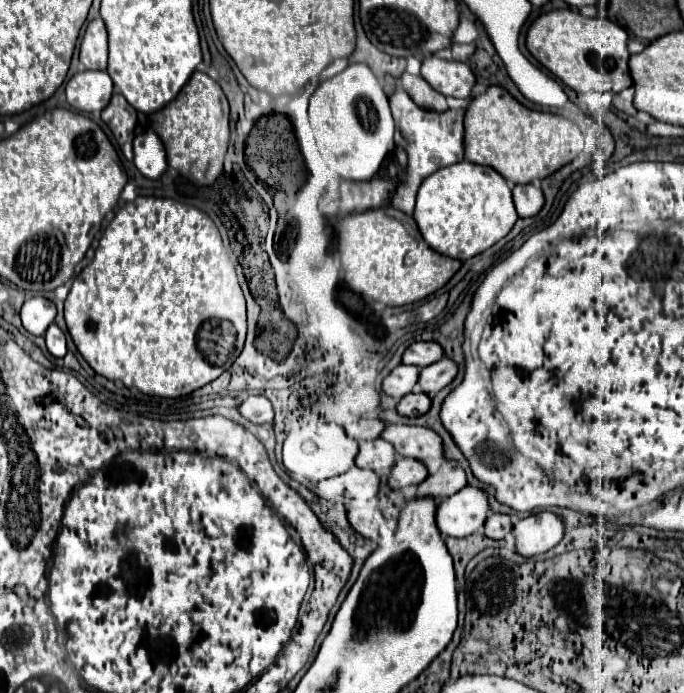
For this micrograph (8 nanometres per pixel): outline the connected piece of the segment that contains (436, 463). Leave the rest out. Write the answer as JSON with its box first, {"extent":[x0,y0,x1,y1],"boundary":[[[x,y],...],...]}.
{"extent":[382,425,444,471],"boundary":[[[388,425],[382,433],[382,439],[390,441],[398,455],[424,461],[430,471],[436,471],[444,461],[442,437],[428,427]]]}

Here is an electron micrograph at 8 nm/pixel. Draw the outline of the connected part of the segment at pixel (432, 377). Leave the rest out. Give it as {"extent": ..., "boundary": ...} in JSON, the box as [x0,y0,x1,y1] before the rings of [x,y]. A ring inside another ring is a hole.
{"extent":[418,357,458,397],"boundary":[[[442,357],[440,361],[420,369],[418,387],[424,393],[428,393],[430,397],[434,397],[440,389],[444,389],[448,383],[452,383],[456,375],[458,375],[458,365],[452,359]]]}

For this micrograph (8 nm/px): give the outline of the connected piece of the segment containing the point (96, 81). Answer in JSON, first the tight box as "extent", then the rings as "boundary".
{"extent":[66,71,114,113],"boundary":[[[82,71],[66,83],[68,103],[82,113],[102,111],[114,91],[114,83],[106,71]]]}

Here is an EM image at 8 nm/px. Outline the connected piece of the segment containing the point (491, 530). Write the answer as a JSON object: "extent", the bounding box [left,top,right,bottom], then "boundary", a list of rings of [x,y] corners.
{"extent":[486,513,512,539],"boundary":[[[492,513],[486,521],[486,535],[490,539],[504,539],[512,531],[512,521],[510,515],[502,513]]]}

